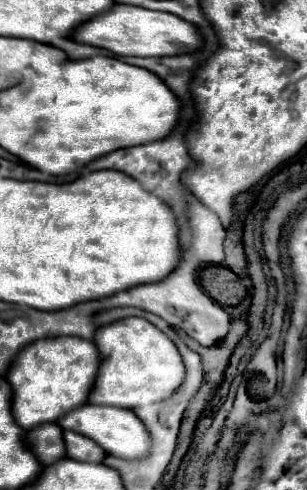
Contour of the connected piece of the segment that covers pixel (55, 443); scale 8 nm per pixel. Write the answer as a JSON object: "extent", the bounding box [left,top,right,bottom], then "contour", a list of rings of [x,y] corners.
{"extent":[27,424,65,466],"contour":[[[57,424],[51,426],[39,426],[39,430],[27,432],[27,442],[35,458],[43,466],[53,464],[55,460],[65,456],[65,442],[63,442],[63,430]]]}

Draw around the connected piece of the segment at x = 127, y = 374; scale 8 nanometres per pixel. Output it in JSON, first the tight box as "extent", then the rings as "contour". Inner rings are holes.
{"extent":[89,318,185,408],"contour":[[[123,318],[97,328],[95,346],[99,350],[99,372],[91,388],[89,402],[119,408],[137,408],[169,398],[183,382],[185,366],[175,344],[145,318]]]}

